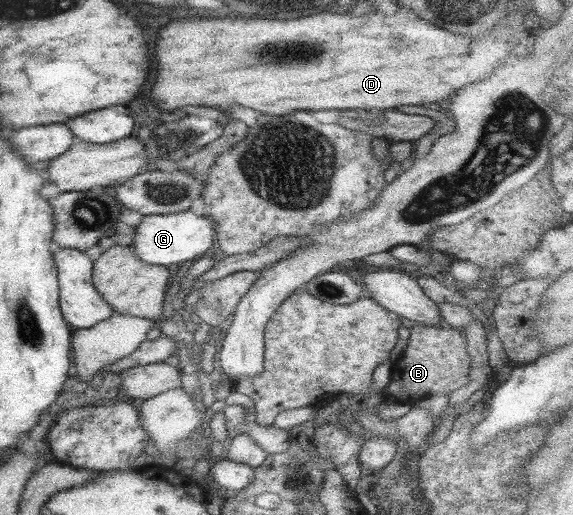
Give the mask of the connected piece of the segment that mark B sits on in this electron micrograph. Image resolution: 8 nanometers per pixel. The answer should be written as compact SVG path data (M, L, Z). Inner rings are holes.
M408 324L409 342L401 357L392 363L390 380L388 385L380 389L380 395L391 401L413 405L434 393L449 395L469 381L470 357L459 332L446 326L435 328L423 324Z

